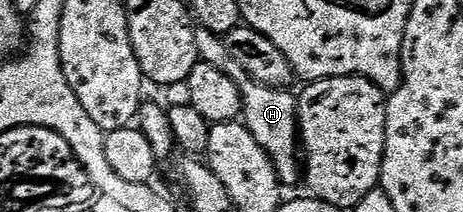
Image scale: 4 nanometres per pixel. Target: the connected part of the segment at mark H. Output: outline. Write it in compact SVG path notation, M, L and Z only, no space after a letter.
M196 29L196 48L198 57L212 68L220 68L236 84L242 93L241 121L256 136L256 144L268 152L272 164L276 168L283 183L299 181L300 178L300 131L298 128L298 100L290 90L277 90L271 86L260 84L240 68L240 63L228 52L225 41L212 32Z

